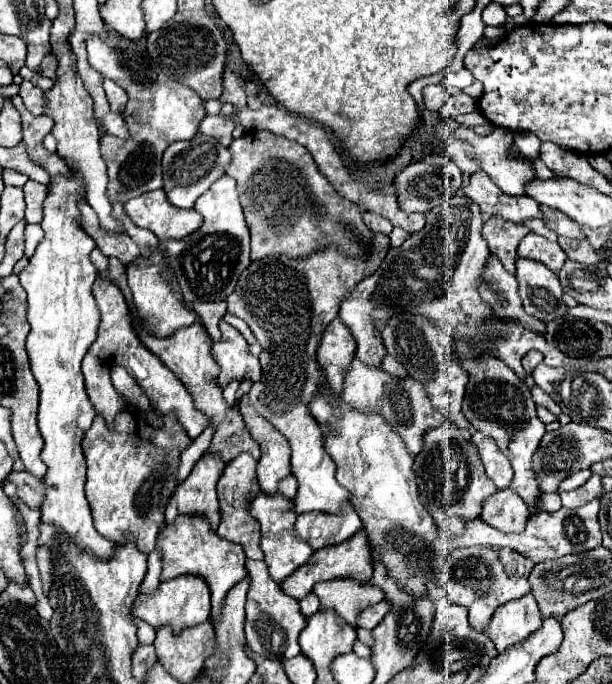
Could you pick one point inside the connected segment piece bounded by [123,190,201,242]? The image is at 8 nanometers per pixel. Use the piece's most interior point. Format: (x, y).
(152, 211)

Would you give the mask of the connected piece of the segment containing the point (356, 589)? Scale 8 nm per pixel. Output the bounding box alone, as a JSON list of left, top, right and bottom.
[313,582,383,628]

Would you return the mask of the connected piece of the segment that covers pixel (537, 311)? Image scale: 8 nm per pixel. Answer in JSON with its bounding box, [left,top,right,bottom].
[515,258,567,322]

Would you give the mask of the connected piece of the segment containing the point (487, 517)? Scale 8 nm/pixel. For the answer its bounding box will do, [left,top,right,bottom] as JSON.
[481,490,529,532]

